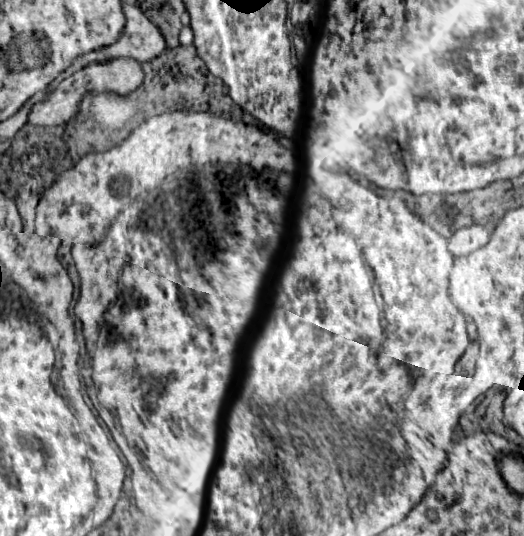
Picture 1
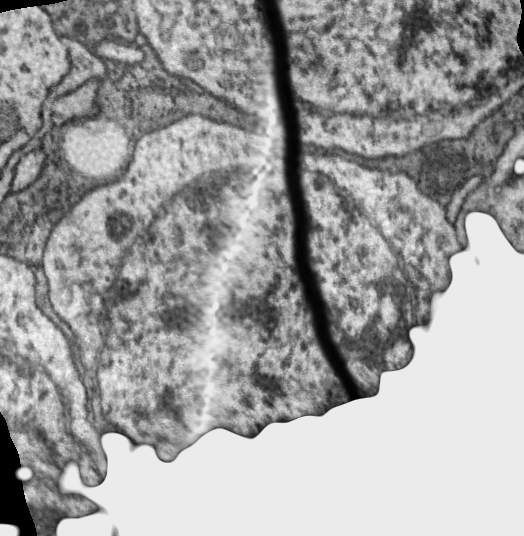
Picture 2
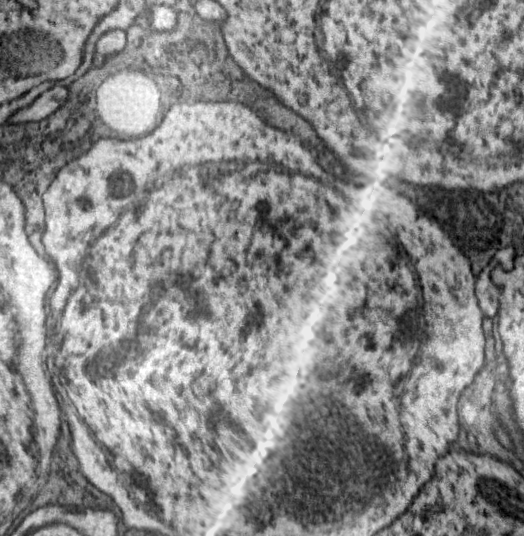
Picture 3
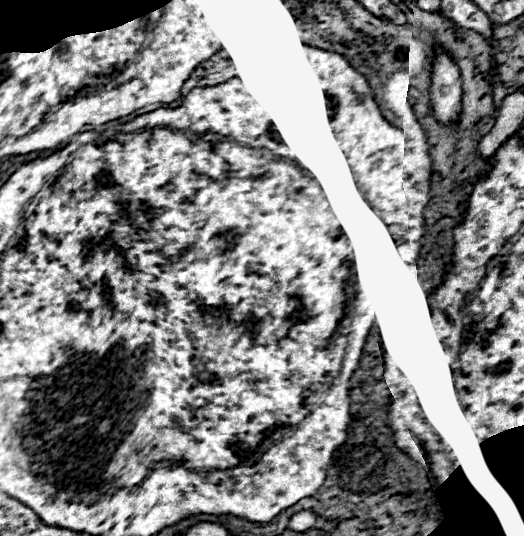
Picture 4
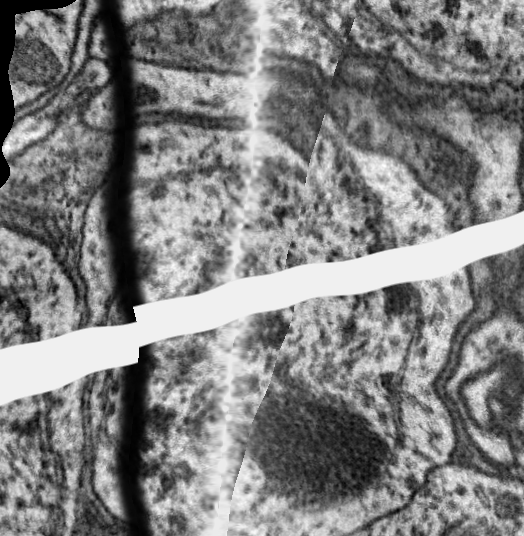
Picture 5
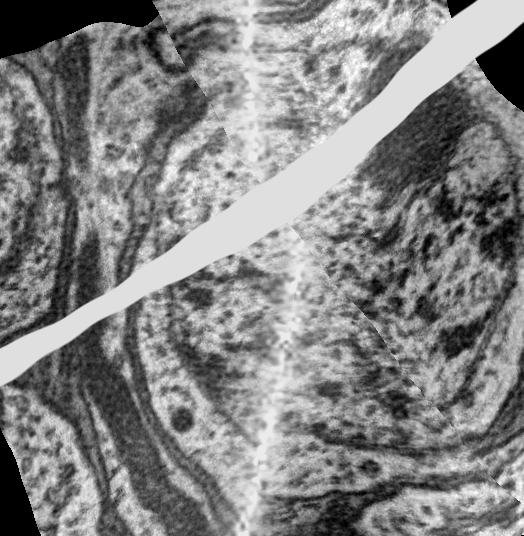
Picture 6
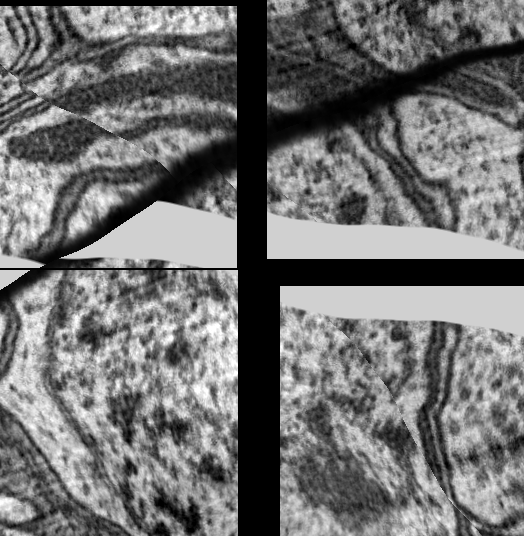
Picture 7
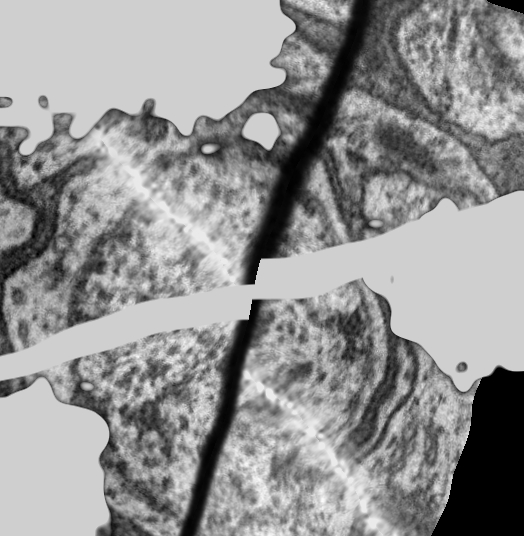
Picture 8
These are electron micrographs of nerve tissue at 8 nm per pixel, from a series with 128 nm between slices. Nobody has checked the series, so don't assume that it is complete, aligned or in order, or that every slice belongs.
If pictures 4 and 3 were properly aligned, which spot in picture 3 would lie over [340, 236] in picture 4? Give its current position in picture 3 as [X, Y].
[235, 172]

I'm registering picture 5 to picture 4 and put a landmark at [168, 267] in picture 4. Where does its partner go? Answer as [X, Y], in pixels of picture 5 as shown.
[181, 379]

